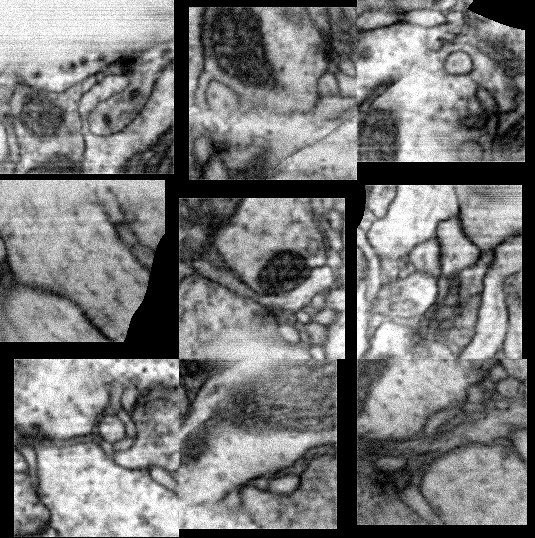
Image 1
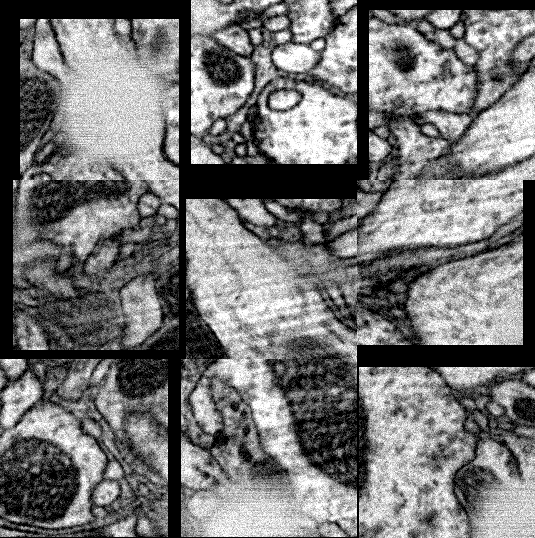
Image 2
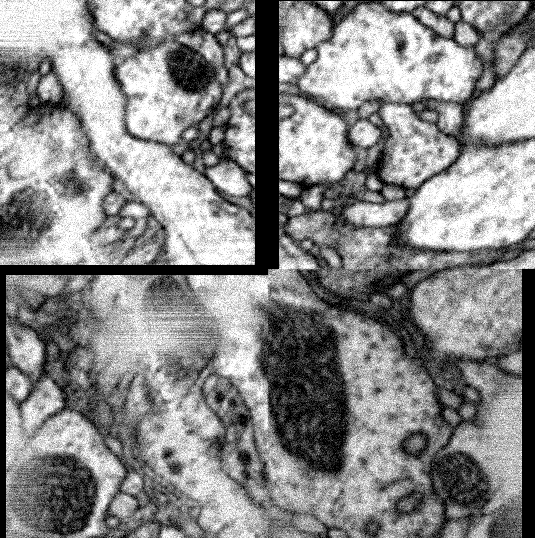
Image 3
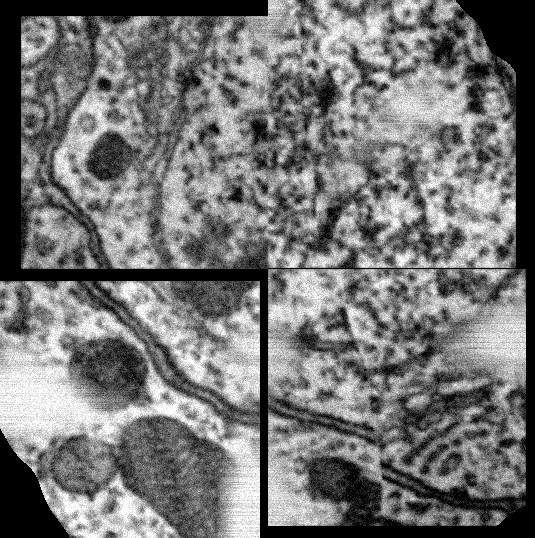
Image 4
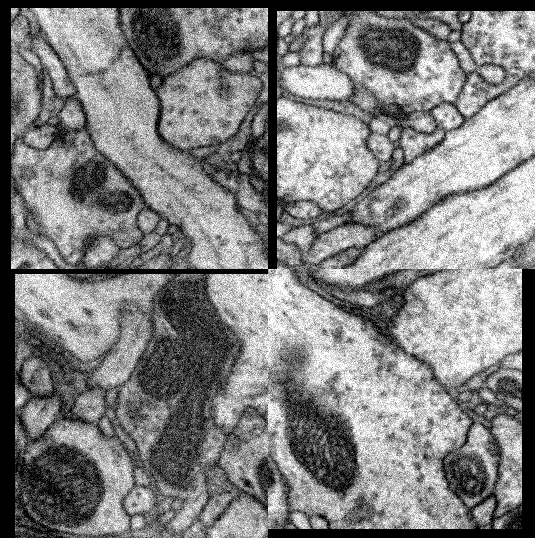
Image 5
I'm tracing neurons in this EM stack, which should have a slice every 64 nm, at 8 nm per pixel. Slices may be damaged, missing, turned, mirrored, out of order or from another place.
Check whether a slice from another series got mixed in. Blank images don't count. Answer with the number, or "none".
4

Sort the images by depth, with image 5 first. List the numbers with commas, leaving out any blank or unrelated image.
5, 2, 3, 1

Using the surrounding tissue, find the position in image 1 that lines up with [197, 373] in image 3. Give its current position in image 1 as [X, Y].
[79, 130]

